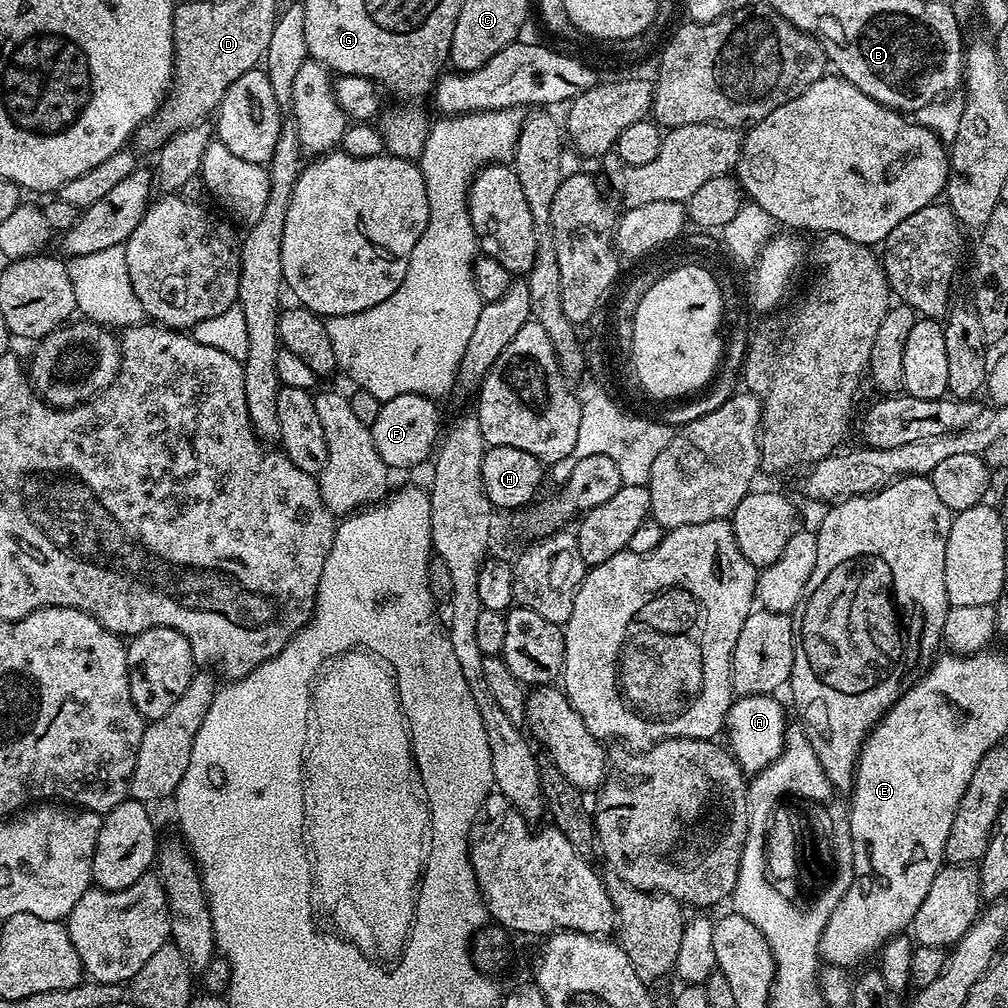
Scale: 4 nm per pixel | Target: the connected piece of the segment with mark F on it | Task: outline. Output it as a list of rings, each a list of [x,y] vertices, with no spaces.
[[[398,394],[398,398],[390,398],[381,403],[378,418],[371,424],[374,450],[378,450],[378,458],[382,458],[389,470],[396,468],[412,468],[424,459],[431,457],[441,433],[440,412],[436,409],[437,401],[422,394]]]

